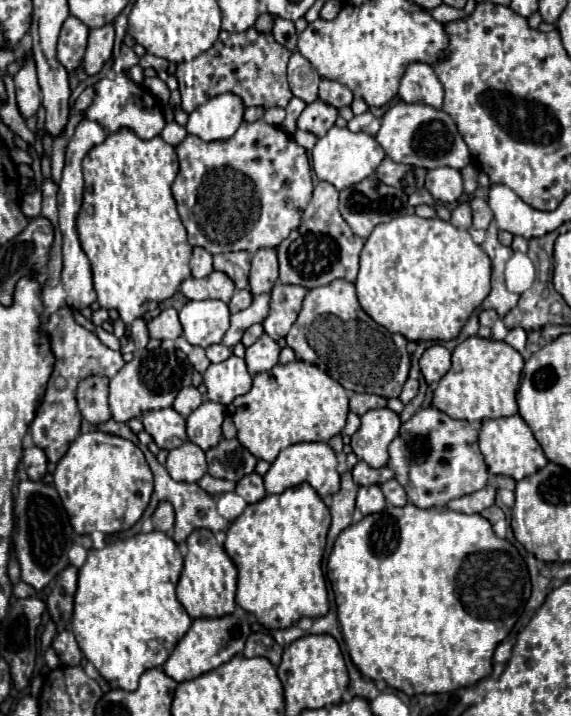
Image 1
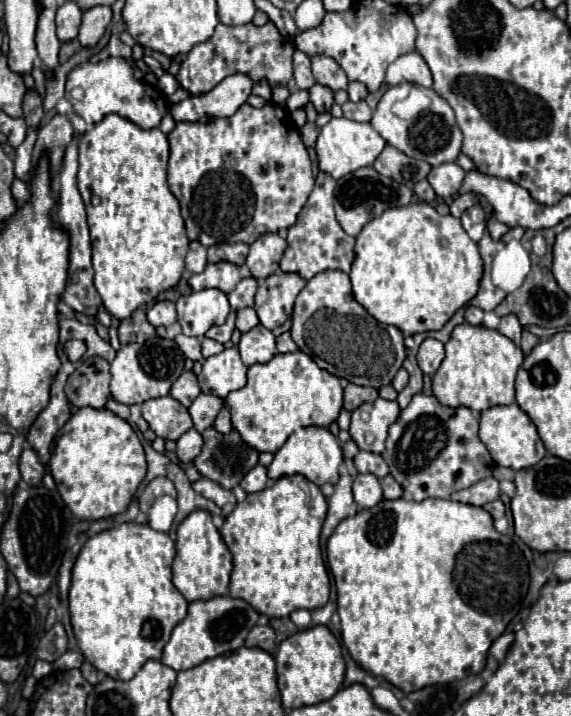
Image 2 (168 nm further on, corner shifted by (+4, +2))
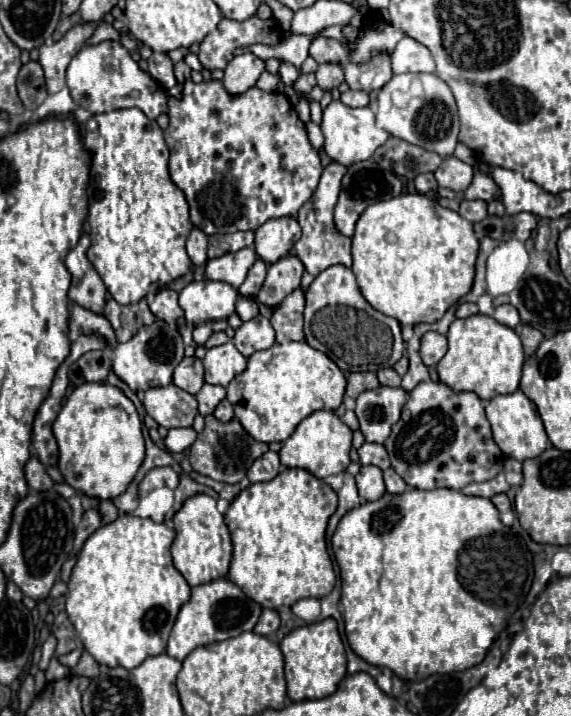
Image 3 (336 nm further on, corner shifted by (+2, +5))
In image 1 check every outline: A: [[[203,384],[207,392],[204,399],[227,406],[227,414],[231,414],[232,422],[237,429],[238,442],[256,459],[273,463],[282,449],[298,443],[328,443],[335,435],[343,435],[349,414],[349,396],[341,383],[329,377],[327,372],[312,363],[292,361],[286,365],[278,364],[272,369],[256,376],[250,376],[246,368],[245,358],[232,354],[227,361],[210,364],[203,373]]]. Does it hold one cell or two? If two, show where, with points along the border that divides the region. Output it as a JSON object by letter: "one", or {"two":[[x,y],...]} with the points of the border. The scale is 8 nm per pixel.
{"A":{"two":[[253,376],[249,389],[237,396],[227,406]]}}

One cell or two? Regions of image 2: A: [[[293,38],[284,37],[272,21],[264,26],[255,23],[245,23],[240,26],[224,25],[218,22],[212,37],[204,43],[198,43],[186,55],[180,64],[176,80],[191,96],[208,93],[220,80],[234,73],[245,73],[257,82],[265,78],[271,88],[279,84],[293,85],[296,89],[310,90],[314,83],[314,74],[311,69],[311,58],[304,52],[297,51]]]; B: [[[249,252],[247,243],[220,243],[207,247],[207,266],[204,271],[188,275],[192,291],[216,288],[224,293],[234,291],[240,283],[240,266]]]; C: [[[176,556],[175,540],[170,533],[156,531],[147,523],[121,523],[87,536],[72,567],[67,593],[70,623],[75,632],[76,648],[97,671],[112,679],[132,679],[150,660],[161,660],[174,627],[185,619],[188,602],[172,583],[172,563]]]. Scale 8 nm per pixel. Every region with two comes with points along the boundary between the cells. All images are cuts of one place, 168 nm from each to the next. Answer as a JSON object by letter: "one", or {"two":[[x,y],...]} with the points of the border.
{"A":{"two":[[296,50],[292,55],[293,80]]},"B":{"two":[[207,264],[209,262],[227,260],[239,266]]},"C":"one"}

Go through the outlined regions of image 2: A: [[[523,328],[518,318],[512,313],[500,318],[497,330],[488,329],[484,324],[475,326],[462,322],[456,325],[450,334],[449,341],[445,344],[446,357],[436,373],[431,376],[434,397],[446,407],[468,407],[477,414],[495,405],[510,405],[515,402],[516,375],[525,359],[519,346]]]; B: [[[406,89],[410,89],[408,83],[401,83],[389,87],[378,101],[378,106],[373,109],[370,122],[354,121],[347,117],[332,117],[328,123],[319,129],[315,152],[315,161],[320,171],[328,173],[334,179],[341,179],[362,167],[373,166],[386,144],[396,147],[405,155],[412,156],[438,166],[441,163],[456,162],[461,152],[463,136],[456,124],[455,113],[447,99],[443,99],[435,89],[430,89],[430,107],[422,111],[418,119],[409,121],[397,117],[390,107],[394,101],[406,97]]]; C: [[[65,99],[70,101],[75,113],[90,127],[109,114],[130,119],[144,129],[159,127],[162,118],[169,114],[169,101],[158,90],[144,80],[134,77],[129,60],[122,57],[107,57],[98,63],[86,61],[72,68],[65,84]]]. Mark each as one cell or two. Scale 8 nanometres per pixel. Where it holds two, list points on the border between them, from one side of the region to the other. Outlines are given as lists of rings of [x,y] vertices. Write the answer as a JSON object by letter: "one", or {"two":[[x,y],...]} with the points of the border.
{"A":{"two":[[497,330],[508,337],[518,346]]},"B":{"two":[[368,122],[377,132],[387,143]]},"C":"one"}

